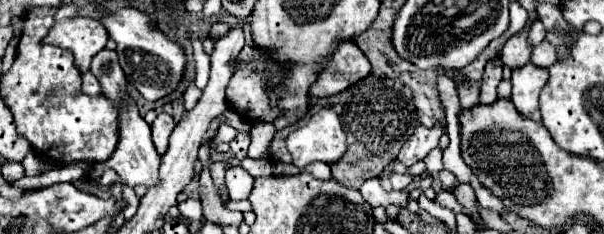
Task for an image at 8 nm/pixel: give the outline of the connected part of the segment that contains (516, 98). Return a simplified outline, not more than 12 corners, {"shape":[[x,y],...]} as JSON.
{"shape":[[531,62],[513,70],[515,108],[541,122],[539,94],[547,70]]}

